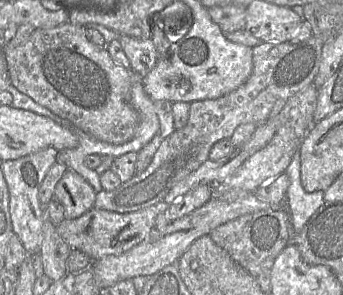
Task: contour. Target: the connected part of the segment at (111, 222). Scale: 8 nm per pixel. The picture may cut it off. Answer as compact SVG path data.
M160 202L130 213L117 213L92 207L76 219L64 219L56 226L56 231L71 249L82 251L92 261L106 256L120 255L150 237L156 216L166 212L168 205Z

